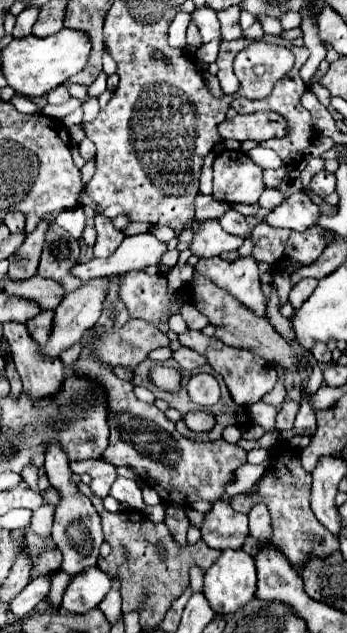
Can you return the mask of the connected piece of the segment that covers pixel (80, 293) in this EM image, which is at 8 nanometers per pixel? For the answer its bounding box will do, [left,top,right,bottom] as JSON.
[41,277,111,357]

